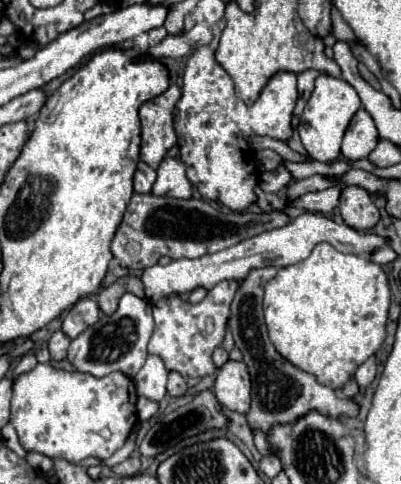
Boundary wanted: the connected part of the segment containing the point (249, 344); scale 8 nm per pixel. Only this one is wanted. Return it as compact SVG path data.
M276 268L252 270L234 296L232 312L230 312L230 320L228 320L236 348L242 352L244 364L250 368L250 376L252 376L252 408L246 414L250 428L260 428L262 432L268 432L268 428L272 428L274 424L292 422L314 408L328 418L338 418L340 414L356 416L358 406L352 400L342 400L342 398L338 400L338 396L332 388L318 384L312 374L308 374L300 368L294 368L272 346L268 332L266 332L266 324L264 324L262 294L264 294L266 282L272 280L274 276L276 276Z

